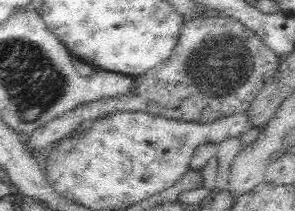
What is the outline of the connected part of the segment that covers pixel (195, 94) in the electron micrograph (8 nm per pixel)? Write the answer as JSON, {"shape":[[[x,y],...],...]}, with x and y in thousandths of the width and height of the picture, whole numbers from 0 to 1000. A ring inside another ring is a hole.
{"shape":[[[675,76],[637,95],[614,123],[600,213],[573,280],[529,308],[498,346],[458,360],[454,427],[393,464],[346,469],[319,483],[288,483],[271,502],[224,526],[200,555],[163,573],[149,597],[112,616],[78,673],[102,716],[159,711],[169,692],[234,640],[268,583],[315,578],[376,526],[481,526],[502,540],[546,550],[566,564],[614,569],[620,578],[708,583],[732,564],[841,526],[851,483],[905,384],[936,341],[946,308],[946,265],[905,223],[888,185],[851,147],[834,118],[776,76],[705,81]]]}

